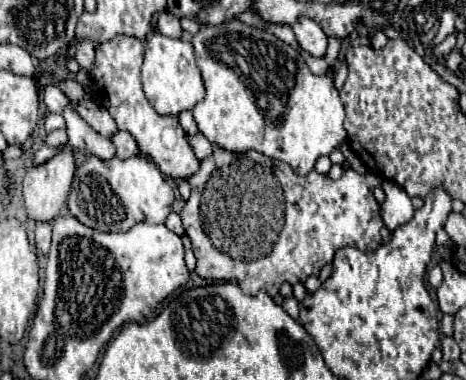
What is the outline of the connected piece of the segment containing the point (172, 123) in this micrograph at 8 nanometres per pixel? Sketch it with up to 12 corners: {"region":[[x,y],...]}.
{"region":[[118,35],[96,45],[98,101],[174,179],[198,169],[178,117],[142,91],[144,45]]}

